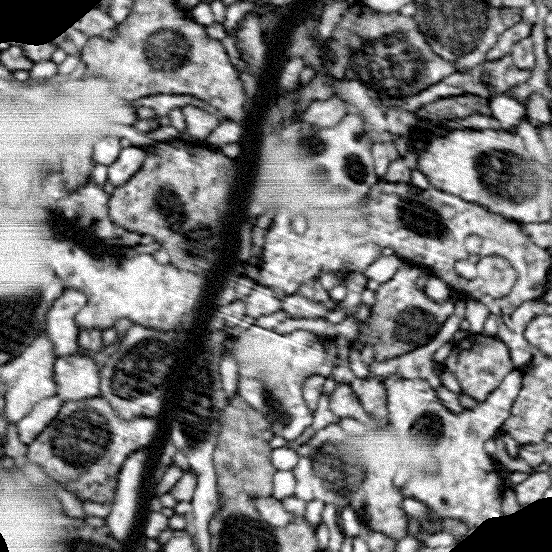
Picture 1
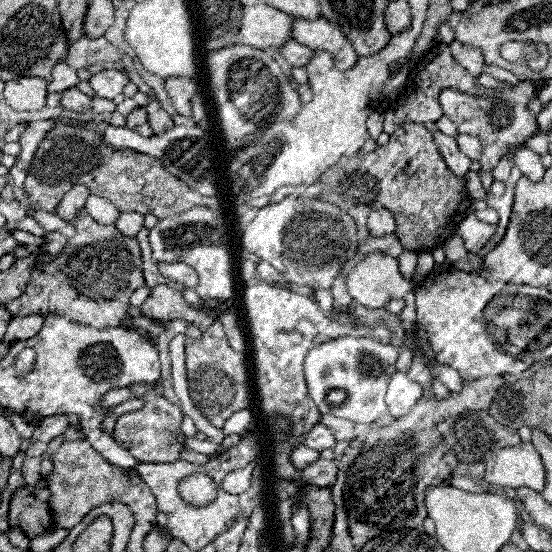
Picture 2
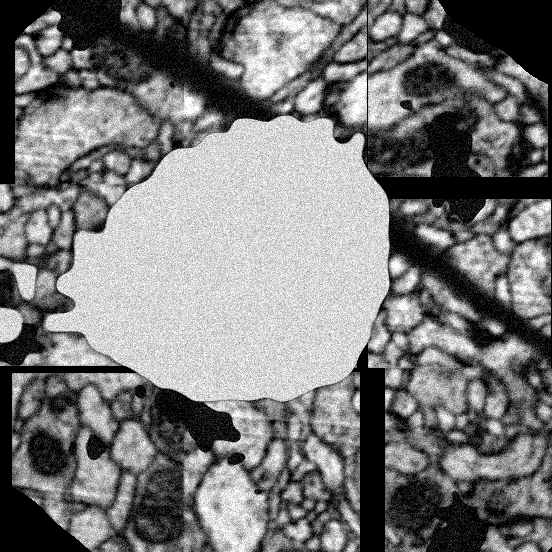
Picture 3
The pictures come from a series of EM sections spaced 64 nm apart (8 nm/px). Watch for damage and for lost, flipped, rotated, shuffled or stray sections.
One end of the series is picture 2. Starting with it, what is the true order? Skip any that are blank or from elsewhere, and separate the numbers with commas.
2, 1, 3

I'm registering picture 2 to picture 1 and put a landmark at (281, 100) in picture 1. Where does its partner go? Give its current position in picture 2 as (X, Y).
(425, 362)

